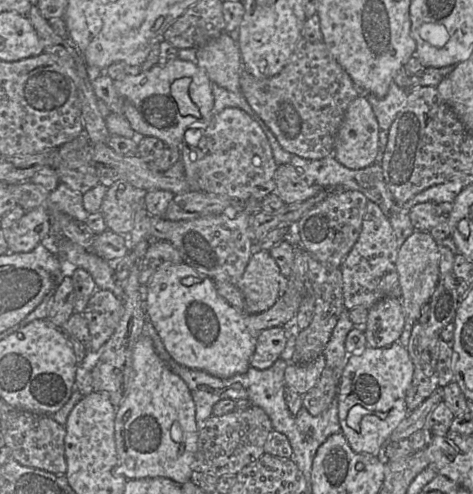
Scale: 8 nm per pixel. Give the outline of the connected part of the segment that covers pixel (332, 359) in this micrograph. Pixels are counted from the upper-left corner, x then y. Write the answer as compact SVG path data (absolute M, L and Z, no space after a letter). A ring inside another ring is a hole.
M345 309L341 313L323 352L326 360L326 367L333 370L334 374L337 376L337 382L339 383L346 360L349 356L345 349L345 340L350 330L354 327L353 322L349 318L348 311Z

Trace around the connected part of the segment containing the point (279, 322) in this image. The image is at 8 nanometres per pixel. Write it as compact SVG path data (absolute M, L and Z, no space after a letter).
M185 263L162 265L153 274L146 290L147 318L171 358L179 365L222 379L248 371L259 334L268 328L293 324L305 295L286 288L270 309L248 314L222 298L212 279Z

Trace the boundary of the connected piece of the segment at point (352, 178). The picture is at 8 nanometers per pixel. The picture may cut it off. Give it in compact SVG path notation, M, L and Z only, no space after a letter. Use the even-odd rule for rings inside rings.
M379 148L375 162L362 169L349 169L343 166L336 160L334 154L316 160L305 159L292 154L290 163L299 171L300 175L302 175L309 184L318 184L323 187L323 189L348 189L362 192L368 200L376 203L384 215L389 219L391 209L396 202L384 180L382 170L383 155L384 151L381 151Z

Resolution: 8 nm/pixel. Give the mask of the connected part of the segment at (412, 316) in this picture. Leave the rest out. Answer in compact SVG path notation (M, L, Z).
M414 231L400 246L396 260L398 284L402 290L400 298L406 322L417 323L421 307L428 303L439 278L440 252L438 243L427 231Z

